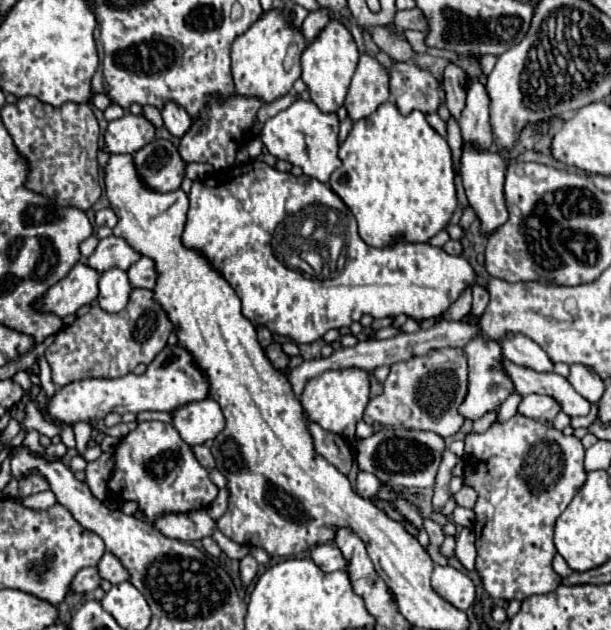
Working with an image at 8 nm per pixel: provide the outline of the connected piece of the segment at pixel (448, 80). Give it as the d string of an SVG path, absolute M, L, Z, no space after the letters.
M448 65L444 71L444 89L446 89L446 107L452 113L456 121L460 121L460 115L466 105L466 89L468 89L468 77L462 69L456 65Z

